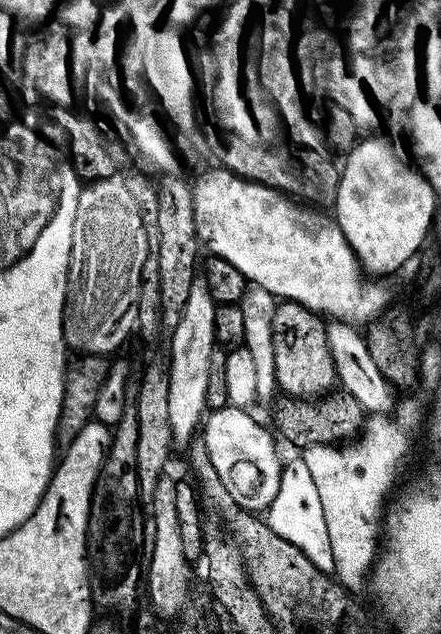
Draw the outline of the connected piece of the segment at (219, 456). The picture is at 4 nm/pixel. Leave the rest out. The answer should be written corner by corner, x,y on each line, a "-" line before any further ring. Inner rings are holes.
224,404
220,410
206,415
201,426
201,441
209,452
209,460
213,460
213,468
217,468
217,476
221,476
221,484
225,484
229,496
242,510
263,512
273,504
282,480
284,459
279,459
279,450
275,447
272,431
262,426
246,409

